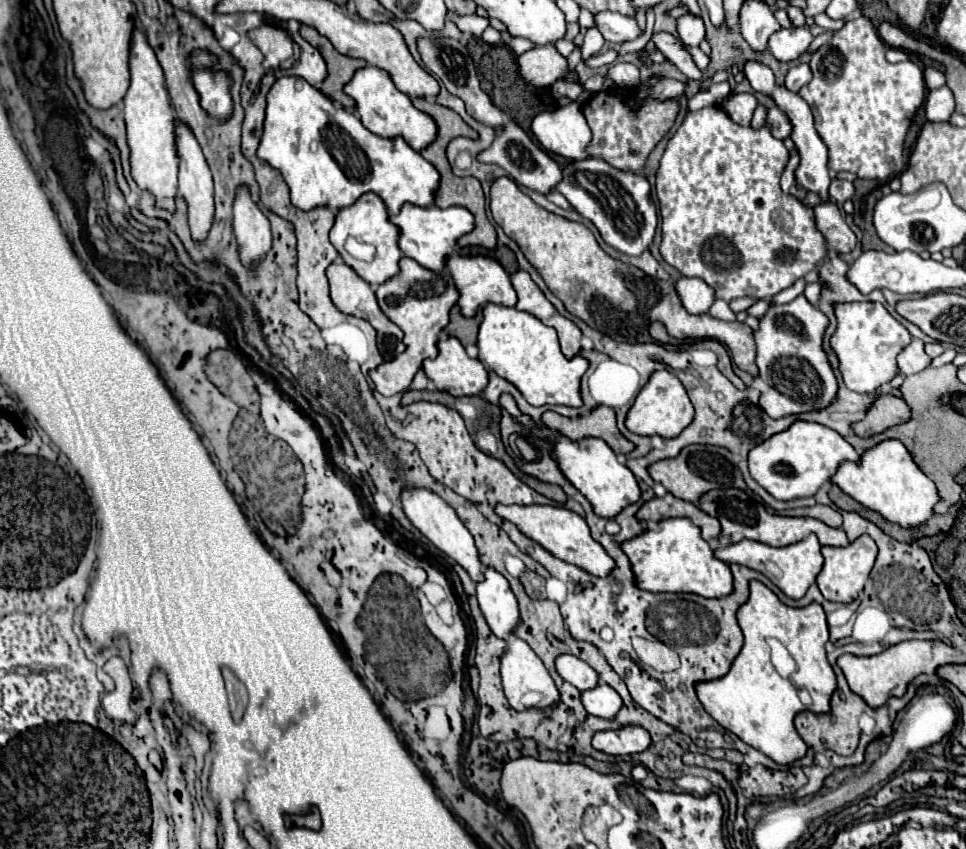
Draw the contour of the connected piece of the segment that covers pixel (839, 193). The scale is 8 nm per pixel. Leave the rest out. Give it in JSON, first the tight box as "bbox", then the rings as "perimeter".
{"bbox":[830,178,854,204],"perimeter":[[[834,178],[834,180],[830,182],[830,198],[832,198],[834,202],[842,204],[842,202],[846,202],[848,198],[852,198],[852,194],[854,194],[852,182],[838,180],[838,178]]]}

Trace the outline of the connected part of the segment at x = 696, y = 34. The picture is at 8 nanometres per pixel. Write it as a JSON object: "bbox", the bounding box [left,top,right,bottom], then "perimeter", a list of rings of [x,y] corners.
{"bbox":[676,12,704,46],"perimeter":[[[686,12],[676,20],[678,36],[686,46],[698,46],[704,40],[704,22],[700,16]]]}

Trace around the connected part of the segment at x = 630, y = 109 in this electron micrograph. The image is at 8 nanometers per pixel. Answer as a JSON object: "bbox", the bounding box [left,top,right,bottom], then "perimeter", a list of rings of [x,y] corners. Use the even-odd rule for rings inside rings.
{"bbox":[582,76,680,172],"perimeter":[[[650,76],[646,84],[640,84],[630,94],[628,90],[616,88],[612,92],[596,92],[590,96],[590,100],[586,100],[582,110],[592,130],[592,140],[586,148],[590,156],[602,158],[610,166],[624,172],[640,172],[646,166],[650,152],[664,138],[664,134],[674,126],[676,116],[680,112],[678,98],[668,98],[668,100],[650,98],[650,88],[660,80],[662,76]],[[632,102],[638,102],[638,108],[634,108]]]}

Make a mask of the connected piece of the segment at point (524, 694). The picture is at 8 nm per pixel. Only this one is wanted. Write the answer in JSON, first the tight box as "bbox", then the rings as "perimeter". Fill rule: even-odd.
{"bbox":[502,636,560,712],"perimeter":[[[512,636],[508,640],[508,648],[502,656],[502,684],[504,684],[504,694],[510,702],[510,706],[518,712],[530,710],[530,708],[546,710],[546,708],[552,708],[560,702],[558,688],[556,688],[554,680],[550,678],[548,670],[544,668],[544,664],[534,654],[534,650],[524,640],[520,640],[516,636]]]}

